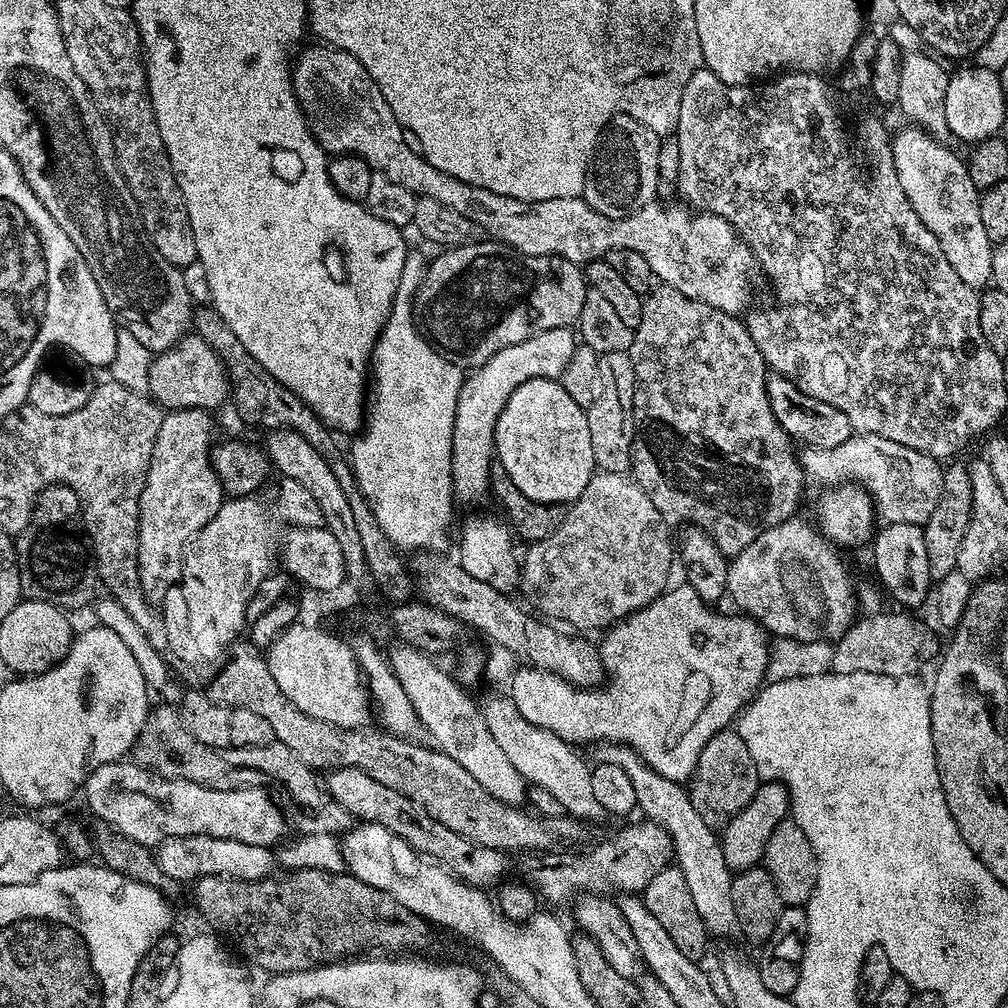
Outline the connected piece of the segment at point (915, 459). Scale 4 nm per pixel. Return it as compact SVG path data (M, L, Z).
M853 434L849 440L842 442L842 446L833 448L805 447L799 453L799 462L804 470L805 477L816 484L823 486L847 485L851 482L864 489L872 500L875 515L881 521L890 524L918 524L923 525L934 514L934 506L938 506L938 498L942 494L944 485L944 468L941 461L932 456L922 454L910 446L902 446L902 442L890 442L890 438L881 436L865 436Z

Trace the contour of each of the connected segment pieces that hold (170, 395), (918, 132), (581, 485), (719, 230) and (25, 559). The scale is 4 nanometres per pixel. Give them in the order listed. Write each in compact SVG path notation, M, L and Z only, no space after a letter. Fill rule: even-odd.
M198 335L183 336L170 350L151 357L147 395L160 405L161 409L202 408L217 410L230 396L228 372L210 346Z
M908 126L891 137L892 161L898 182L918 214L918 218L938 238L946 262L954 266L954 274L977 290L989 287L992 280L992 253L994 245L986 238L980 213L982 192L970 180L967 163L956 157L937 137L919 126Z
M534 378L530 382L522 382L522 386L510 394L506 406L502 406L502 414L498 414L494 442L495 459L502 462L518 490L536 503L571 505L582 494L582 490L586 490L590 478L597 471L594 446L590 446L588 413L578 406L578 402L574 402L574 398L570 398L570 394L566 394L559 380Z
M316 42L313 48L308 48L300 57L295 57L292 65L292 89L304 117L308 119L308 129L325 153L362 158L372 167L373 172L380 172L390 178L390 182L398 182L398 186L406 186L406 190L413 192L416 197L435 198L437 202L442 202L442 206L458 210L458 214L471 220L479 231L481 228L493 241L507 244L509 248L521 252L524 256L560 256L572 264L585 266L601 259L610 250L638 250L638 254L646 258L653 277L660 284L668 284L674 290L682 290L686 298L701 300L706 302L706 306L714 306L731 316L740 316L749 307L747 304L752 300L754 257L750 246L736 233L734 226L726 222L726 218L716 216L713 212L693 210L683 203L668 204L663 208L660 202L649 202L629 216L610 218L594 210L582 198L506 198L502 194L494 194L485 188L476 188L472 184L462 182L442 170L434 170L434 166L430 166L430 162L426 162L417 149L408 145L405 128L398 122L394 110L390 110L386 98L382 98L382 90L376 85L374 78L366 74L362 62L358 62L358 58L354 58L349 52L323 42Z
M51 484L36 500L32 520L15 537L18 570L24 596L30 600L50 602L65 610L84 608L97 599L96 558L91 543L76 536L81 523L80 496L64 484Z

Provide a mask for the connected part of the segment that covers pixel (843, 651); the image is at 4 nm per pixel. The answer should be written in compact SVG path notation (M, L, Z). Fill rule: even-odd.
M876 612L873 616L863 616L835 641L831 671L838 674L915 676L923 664L931 665L937 659L942 644L936 641L935 634L926 625L908 616L899 616L896 612Z

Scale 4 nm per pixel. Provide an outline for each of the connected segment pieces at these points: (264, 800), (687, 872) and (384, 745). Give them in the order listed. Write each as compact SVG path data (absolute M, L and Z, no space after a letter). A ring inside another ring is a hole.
M117 758L113 764L101 764L98 770L87 773L82 796L84 792L84 800L99 823L109 824L115 832L139 844L159 846L164 840L179 836L209 836L271 849L285 839L284 816L262 789L224 787L228 786L171 780L140 764Z
M601 744L595 749L596 764L609 764L618 766L626 770L630 777L630 783L634 786L634 798L636 799L637 809L649 821L660 824L668 832L672 839L672 850L674 853L675 867L682 870L686 878L686 886L690 886L690 898L694 898L694 906L698 914L704 919L704 926L708 929L713 937L716 936L736 936L738 932L738 914L734 914L734 898L732 897L732 878L734 873L726 866L726 858L722 858L722 846L720 845L720 836L702 818L698 815L698 810L694 810L692 800L689 798L687 791L679 783L670 778L662 778L646 761L641 758L633 748L627 748L625 744Z
M237 639L224 666L217 674L216 681L207 685L210 699L229 710L249 708L266 718L277 741L290 746L290 750L294 750L294 754L298 754L298 758L302 758L302 762L314 770L362 770L362 774L370 774L374 782L382 782L382 786L390 786L390 790L398 790L398 794L410 798L410 802L426 810L430 818L442 822L442 826L454 830L454 834L462 834L462 838L470 842L497 848L505 854L524 851L544 854L555 849L552 847L559 840L576 840L580 836L581 821L573 820L567 814L539 818L527 811L522 812L524 810L519 807L494 799L465 767L435 747L423 748L420 744L412 744L416 742L411 739L393 736L391 732L375 732L372 726L339 728L330 722L318 722L318 718L310 718L310 714L302 714L302 710L298 710L298 706L294 706L294 702L290 702L290 698L278 690L278 682L274 682L274 674L270 674L265 653L247 639Z

